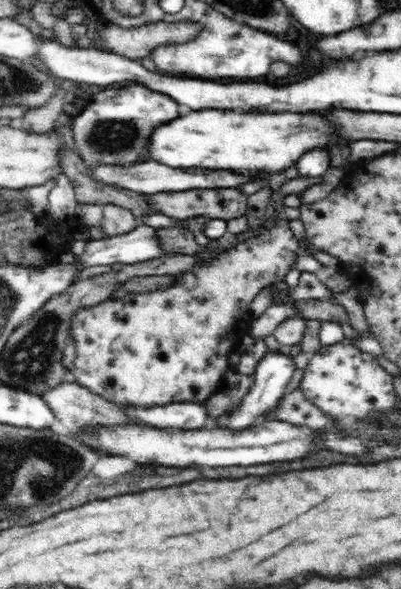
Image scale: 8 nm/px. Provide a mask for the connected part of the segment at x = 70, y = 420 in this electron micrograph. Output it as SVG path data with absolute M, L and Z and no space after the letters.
M70 380L53 389L47 389L41 398L49 404L51 412L56 417L56 422L49 425L49 429L64 436L81 435L87 427L111 427L111 425L144 425L127 416L127 412L119 404L107 401L97 393L89 391L86 387L79 385L76 381Z

